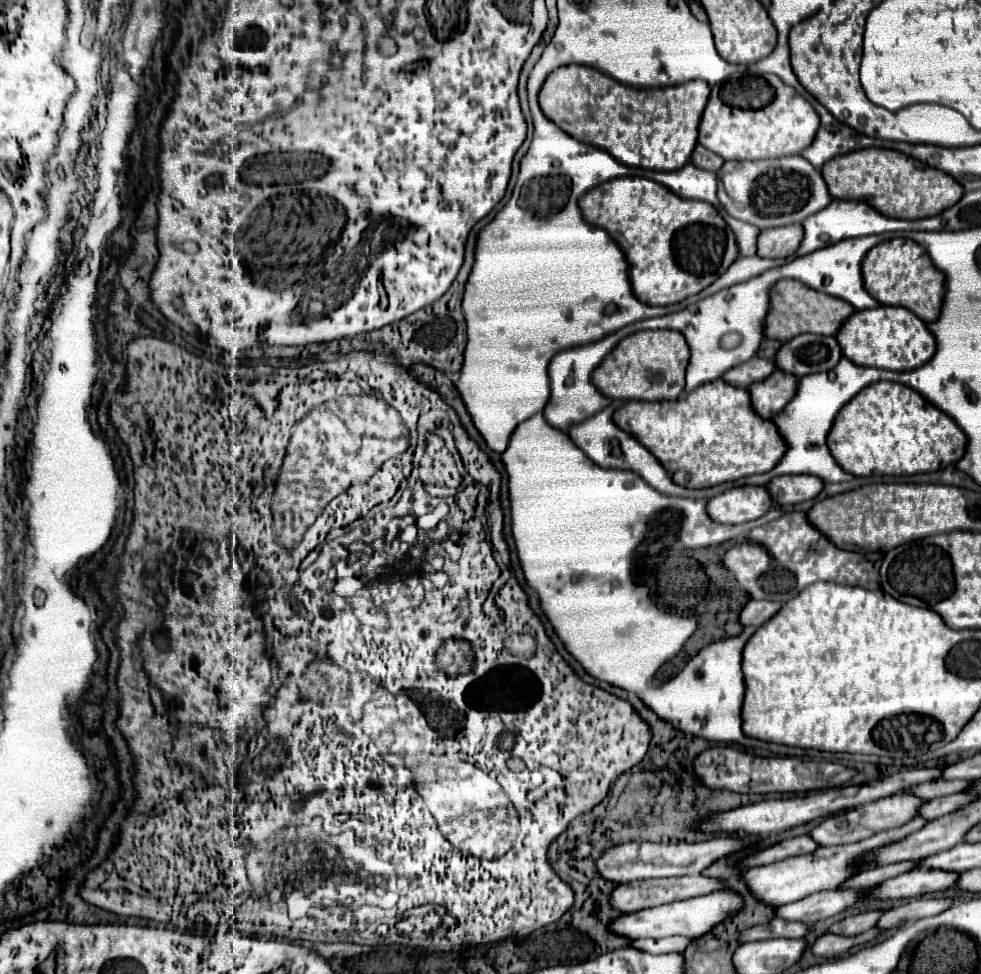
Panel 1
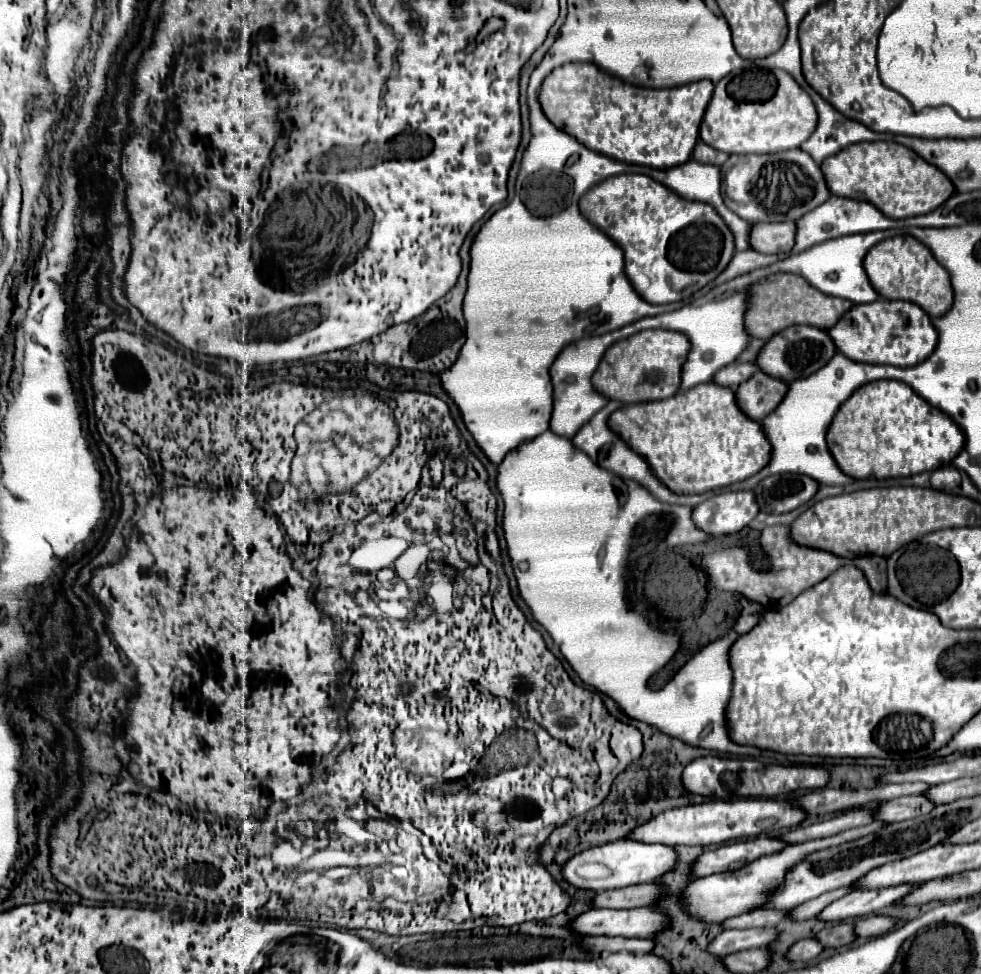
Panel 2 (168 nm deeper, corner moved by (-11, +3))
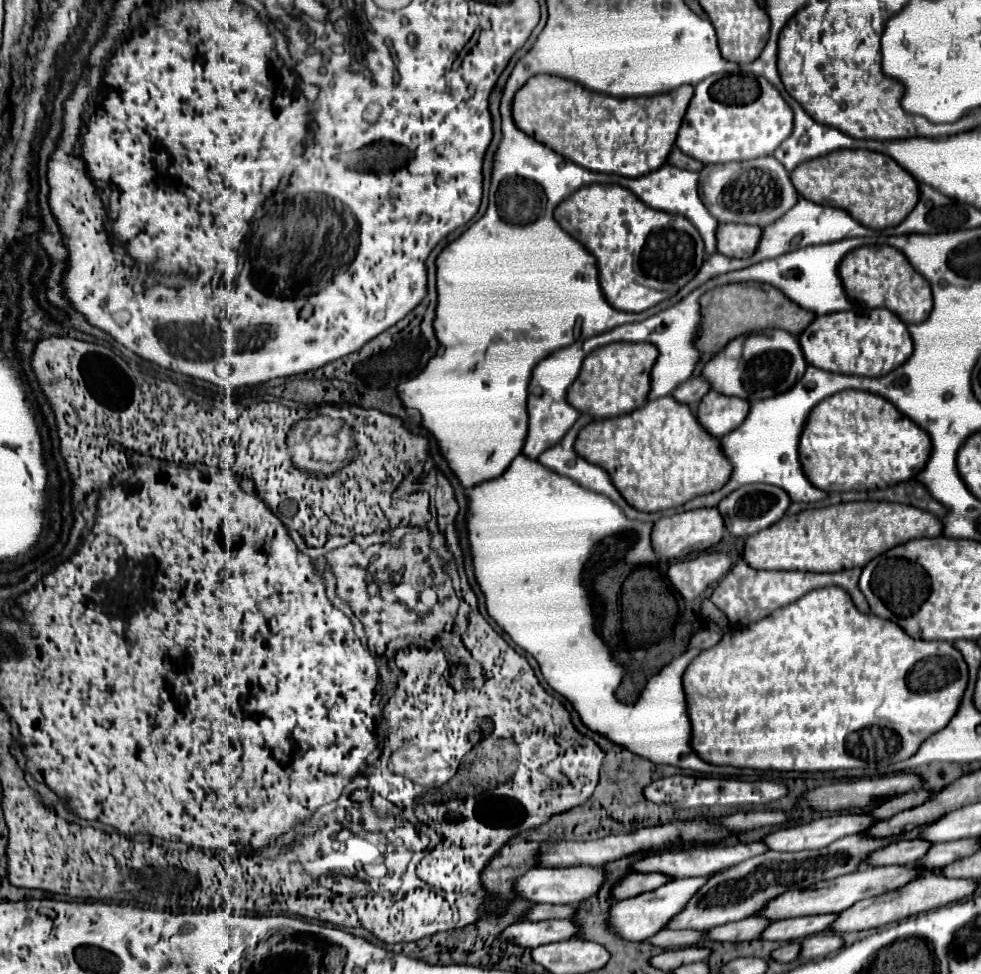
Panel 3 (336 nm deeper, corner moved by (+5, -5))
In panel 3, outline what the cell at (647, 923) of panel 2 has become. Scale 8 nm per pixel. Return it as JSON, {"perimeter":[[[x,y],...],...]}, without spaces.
{"perimeter":[[[562,919],[562,921],[522,921],[510,925],[504,933],[502,939],[522,945],[522,947],[540,947],[546,943],[554,941],[564,941],[564,939],[574,939],[578,937],[578,925],[572,919]]]}

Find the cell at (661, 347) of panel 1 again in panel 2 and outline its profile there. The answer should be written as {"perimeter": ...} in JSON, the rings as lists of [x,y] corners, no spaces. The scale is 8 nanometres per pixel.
{"perimeter":[[[652,329],[634,333],[606,349],[596,373],[592,375],[592,385],[604,397],[620,403],[668,399],[680,389],[682,361],[686,359],[688,351],[690,341],[686,341],[686,337],[678,331]]]}

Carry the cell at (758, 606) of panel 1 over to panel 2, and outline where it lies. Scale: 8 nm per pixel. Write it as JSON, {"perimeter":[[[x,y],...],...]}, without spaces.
{"perimeter":[[[754,615],[739,616],[733,626],[733,630],[738,633],[738,635],[743,635],[748,633],[756,623],[758,623],[758,615],[756,615],[756,617],[754,617]]]}

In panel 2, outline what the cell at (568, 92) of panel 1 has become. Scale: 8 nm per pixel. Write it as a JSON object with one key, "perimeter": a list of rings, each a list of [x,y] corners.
{"perimeter":[[[566,63],[544,79],[538,101],[556,129],[572,135],[590,151],[624,163],[668,169],[690,159],[712,89],[712,81],[674,89],[646,89],[624,83],[592,63]]]}

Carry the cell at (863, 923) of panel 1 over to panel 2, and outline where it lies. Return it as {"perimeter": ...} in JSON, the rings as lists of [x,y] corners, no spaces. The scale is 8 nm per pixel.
{"perimeter":[[[844,921],[844,923],[836,923],[836,925],[830,925],[830,927],[824,927],[820,933],[816,933],[816,939],[826,949],[844,947],[844,945],[856,941],[856,937],[852,935],[852,921]]]}

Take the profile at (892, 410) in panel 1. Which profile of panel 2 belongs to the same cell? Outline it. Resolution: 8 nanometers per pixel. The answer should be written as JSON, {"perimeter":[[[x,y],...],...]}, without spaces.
{"perimeter":[[[886,379],[862,385],[840,405],[826,443],[836,465],[848,477],[890,479],[950,465],[964,447],[964,435],[948,415],[928,405],[906,383]]]}

